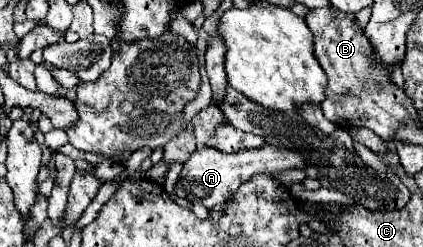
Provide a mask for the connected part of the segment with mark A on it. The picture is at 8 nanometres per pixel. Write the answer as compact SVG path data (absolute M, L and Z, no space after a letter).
M264 145L256 151L238 151L238 153L220 153L210 147L196 149L190 159L182 165L182 171L178 175L178 181L174 185L174 193L182 199L188 199L190 203L202 203L204 207L212 209L214 205L222 205L244 181L248 181L254 173L274 173L284 169L304 169L306 161L298 151L276 147L276 145Z

